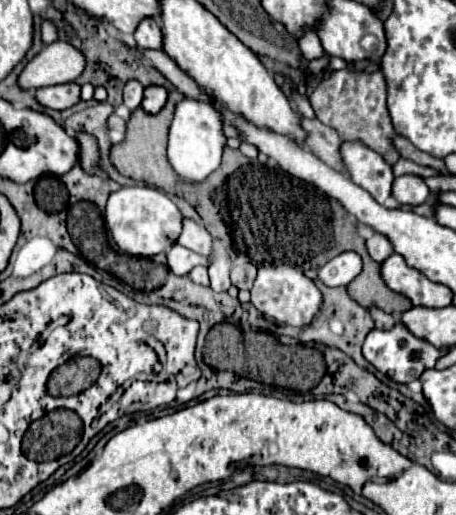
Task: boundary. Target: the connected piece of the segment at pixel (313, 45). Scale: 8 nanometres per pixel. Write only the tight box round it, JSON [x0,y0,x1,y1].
[300,31,324,61]

